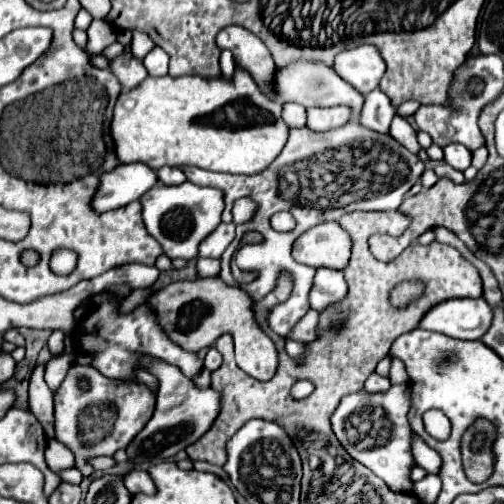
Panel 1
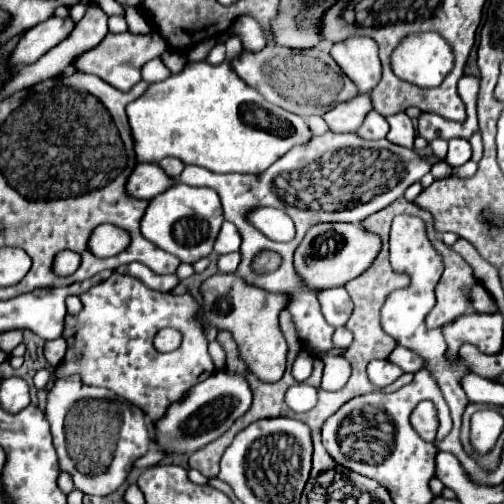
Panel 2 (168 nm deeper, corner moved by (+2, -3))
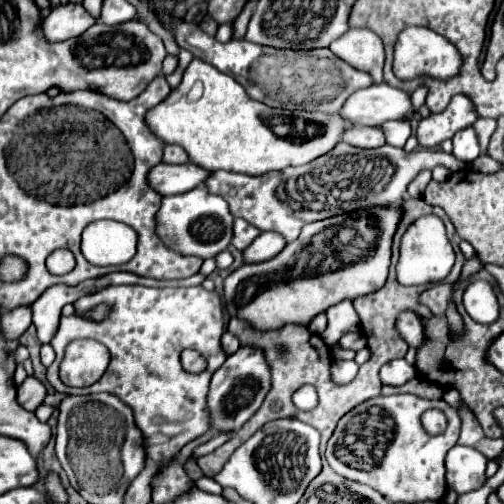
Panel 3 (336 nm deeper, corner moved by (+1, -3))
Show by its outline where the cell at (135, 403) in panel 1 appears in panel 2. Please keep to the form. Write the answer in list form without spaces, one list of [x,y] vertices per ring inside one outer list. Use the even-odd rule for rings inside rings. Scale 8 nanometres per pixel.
[[[77,374],[73,378],[65,380],[55,380],[53,388],[49,390],[49,402],[47,402],[47,420],[51,424],[51,434],[53,434],[53,444],[57,448],[59,464],[61,470],[71,474],[73,484],[77,490],[83,494],[93,494],[93,496],[107,496],[115,492],[127,478],[127,474],[133,468],[133,462],[141,458],[147,448],[149,448],[149,432],[147,432],[147,420],[141,410],[133,404],[115,404],[117,396],[105,388],[95,388],[95,386],[85,386],[81,384],[81,378]]]

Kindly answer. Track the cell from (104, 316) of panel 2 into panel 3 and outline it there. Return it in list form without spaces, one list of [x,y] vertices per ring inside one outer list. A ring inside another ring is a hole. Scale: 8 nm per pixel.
[[[108,286],[108,288],[102,288],[94,294],[82,296],[80,300],[74,302],[74,308],[76,308],[76,314],[62,316],[60,328],[58,328],[56,336],[52,338],[52,342],[50,342],[52,348],[56,350],[56,360],[48,368],[46,378],[58,392],[62,392],[62,394],[90,394],[90,392],[116,394],[120,400],[124,400],[134,410],[136,426],[144,434],[146,456],[148,456],[148,460],[154,460],[154,462],[162,462],[162,460],[168,460],[172,456],[176,456],[182,446],[186,446],[188,442],[192,442],[192,440],[196,440],[196,438],[200,438],[202,434],[208,432],[208,410],[206,410],[208,384],[210,384],[212,374],[226,360],[226,354],[220,348],[220,336],[224,334],[224,310],[222,310],[220,296],[216,292],[208,292],[202,286],[164,288],[164,290],[146,288],[146,286]],[[98,304],[108,304],[110,306],[108,316],[100,322],[86,318],[86,312],[90,312]],[[78,338],[98,340],[112,354],[112,360],[108,364],[108,370],[104,372],[104,376],[96,384],[86,386],[86,388],[66,386],[58,376],[58,366],[62,362],[64,348],[72,340],[78,340]],[[184,348],[198,350],[206,358],[206,370],[202,370],[198,374],[184,370],[184,366],[180,362],[180,352]]]

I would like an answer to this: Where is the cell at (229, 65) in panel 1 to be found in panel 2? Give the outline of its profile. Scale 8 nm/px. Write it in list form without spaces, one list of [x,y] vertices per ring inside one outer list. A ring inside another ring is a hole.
[[[217,42],[213,48],[211,48],[211,52],[207,54],[207,58],[205,58],[209,64],[221,64],[223,60],[225,60],[225,44],[223,42]]]

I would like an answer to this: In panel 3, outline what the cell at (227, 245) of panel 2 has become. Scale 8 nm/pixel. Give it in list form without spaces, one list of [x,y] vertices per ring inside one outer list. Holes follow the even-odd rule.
[[[236,218],[236,220],[234,220],[234,238],[232,238],[232,246],[238,248],[238,250],[244,250],[246,246],[252,244],[252,240],[254,240],[258,234],[260,234],[258,228],[254,228],[254,226],[250,226],[248,222]]]

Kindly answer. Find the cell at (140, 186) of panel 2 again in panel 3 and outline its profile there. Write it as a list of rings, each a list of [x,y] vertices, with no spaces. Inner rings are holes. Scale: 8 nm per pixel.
[[[192,162],[186,164],[156,164],[148,172],[148,186],[156,190],[160,196],[170,196],[170,194],[182,194],[194,186],[200,186],[208,172]]]

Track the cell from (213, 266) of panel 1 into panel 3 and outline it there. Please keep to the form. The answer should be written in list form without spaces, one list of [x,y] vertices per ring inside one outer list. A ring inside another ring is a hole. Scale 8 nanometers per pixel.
[[[264,232],[260,234],[246,250],[242,250],[242,260],[244,264],[258,264],[274,258],[282,248],[286,246],[284,238],[276,232]]]

